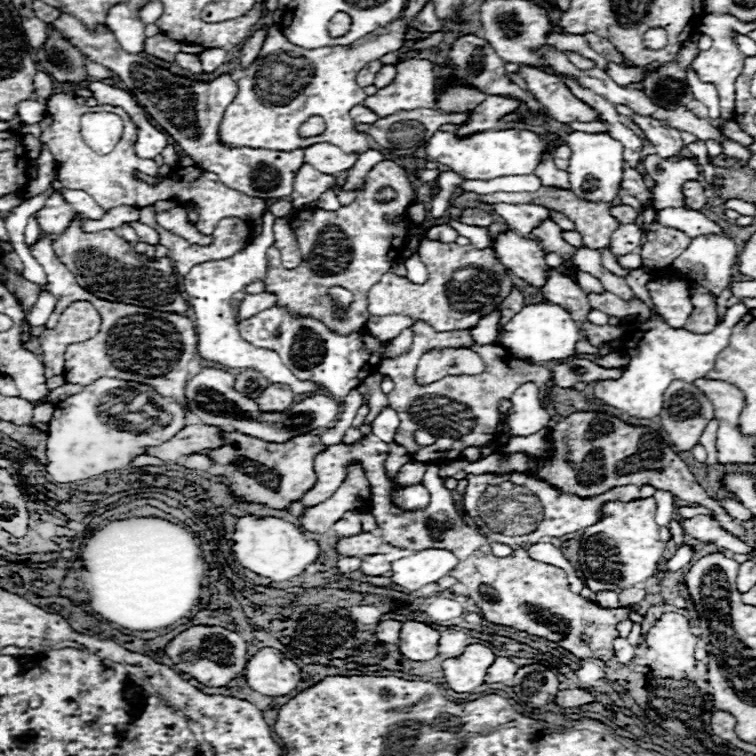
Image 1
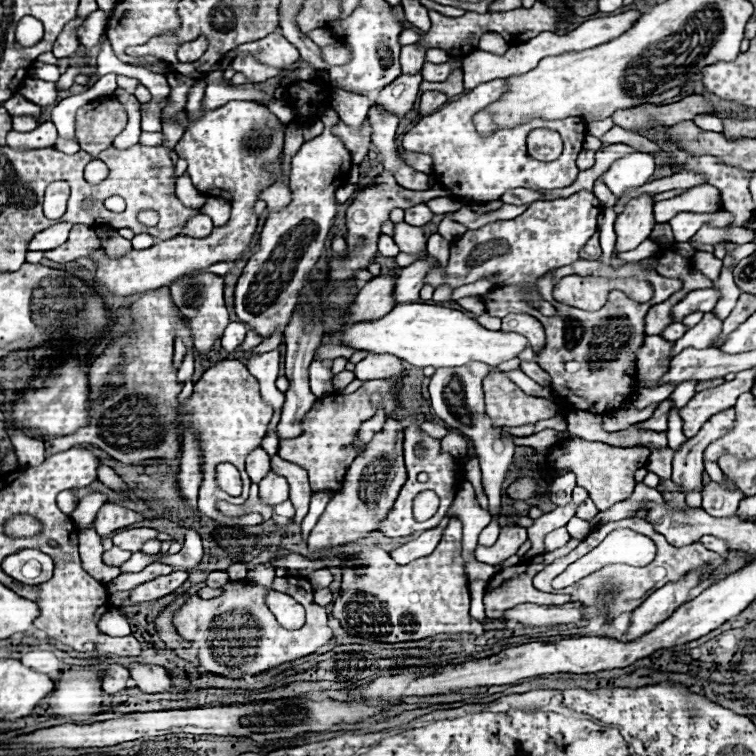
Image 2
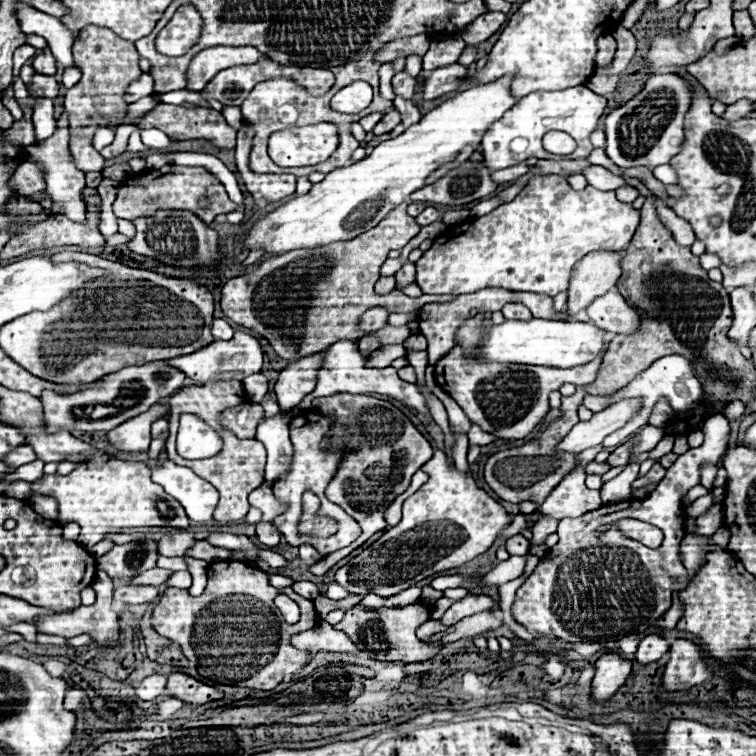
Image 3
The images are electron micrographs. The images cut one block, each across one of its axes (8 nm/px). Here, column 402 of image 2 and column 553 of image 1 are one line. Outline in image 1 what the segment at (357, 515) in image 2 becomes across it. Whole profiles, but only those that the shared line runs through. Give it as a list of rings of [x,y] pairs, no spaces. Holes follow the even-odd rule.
[[[576,412],[550,428],[552,428],[552,440],[556,444],[554,458],[550,462],[532,464],[524,454],[500,456],[494,452],[480,462],[452,460],[452,462],[440,464],[438,474],[440,474],[440,478],[446,478],[446,476],[454,476],[458,470],[464,470],[466,474],[534,472],[542,480],[548,480],[558,490],[580,494],[580,496],[596,496],[614,486],[650,484],[658,490],[672,492],[680,500],[710,508],[714,512],[714,520],[718,520],[724,530],[728,530],[732,536],[736,536],[740,540],[746,538],[744,526],[736,518],[732,518],[720,506],[718,500],[714,500],[706,494],[706,490],[696,482],[694,474],[686,466],[686,462],[672,450],[672,446],[668,442],[664,442],[664,438],[656,430],[646,428],[646,426],[632,426],[614,416],[600,414],[600,412]]]

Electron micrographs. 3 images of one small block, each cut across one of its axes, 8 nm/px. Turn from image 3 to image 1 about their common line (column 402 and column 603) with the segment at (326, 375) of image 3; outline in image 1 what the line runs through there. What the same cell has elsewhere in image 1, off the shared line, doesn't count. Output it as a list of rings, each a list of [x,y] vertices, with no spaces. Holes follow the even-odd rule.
[[[738,302],[726,310],[722,322],[710,334],[692,334],[684,328],[672,328],[660,318],[650,318],[648,322],[628,322],[626,336],[622,340],[622,352],[630,356],[622,378],[618,380],[600,380],[594,386],[594,396],[616,410],[632,418],[654,418],[662,410],[662,396],[672,380],[694,382],[696,378],[706,376],[714,368],[716,356],[728,346],[732,326],[744,318],[744,304]]]

